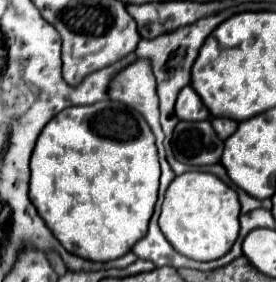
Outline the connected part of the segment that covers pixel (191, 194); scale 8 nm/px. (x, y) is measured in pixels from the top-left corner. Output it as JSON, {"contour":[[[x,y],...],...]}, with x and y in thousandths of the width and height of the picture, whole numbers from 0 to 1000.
{"contour":[[[670,610],[656,624],[634,624],[634,638],[612,652],[598,681],[598,709],[591,709],[591,738],[576,766],[576,809],[598,830],[598,844],[627,858],[627,872],[641,872],[649,901],[692,922],[764,929],[815,908],[851,865],[866,830],[866,745],[873,730],[859,709],[859,681],[837,674],[822,652],[808,652],[786,624],[750,610]]]}

